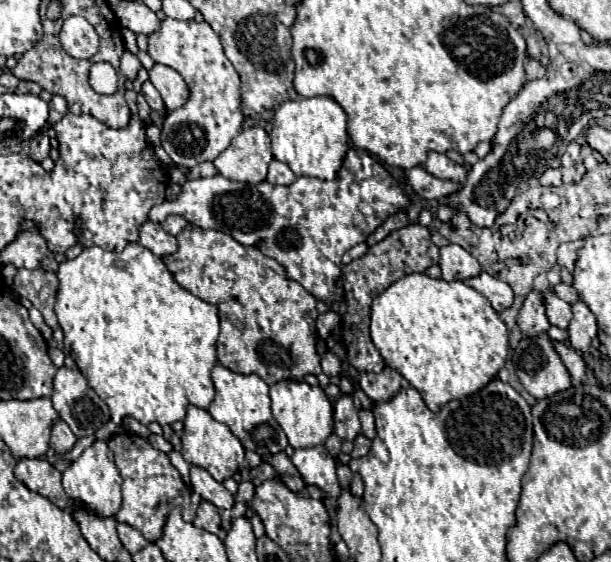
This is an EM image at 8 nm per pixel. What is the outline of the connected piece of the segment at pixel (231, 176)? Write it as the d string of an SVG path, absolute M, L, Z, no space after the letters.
M254 126L242 130L214 160L214 166L228 180L258 184L266 178L270 160L270 136L264 128Z

